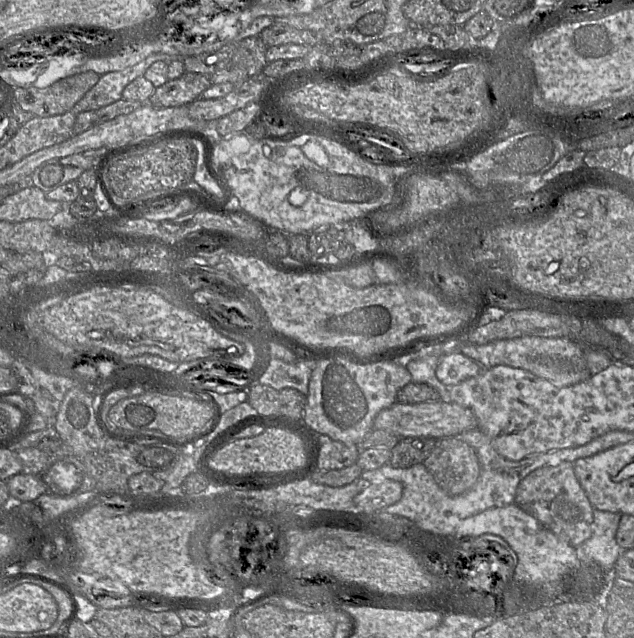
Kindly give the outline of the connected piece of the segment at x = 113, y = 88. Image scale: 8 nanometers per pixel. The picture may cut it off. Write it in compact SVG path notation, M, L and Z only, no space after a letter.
M159 52L155 54L151 54L142 61L138 62L133 66L129 66L123 70L117 72L109 72L102 76L100 76L99 81L97 84L92 87L75 105L74 107L68 111L73 112L75 115L79 114L80 112L84 111L97 111L101 107L107 106L112 104L120 99L122 99L122 92L124 88L134 81L136 78L141 77L144 75L146 70L156 61L163 61L167 65L169 65L175 59L183 59L181 57L172 57L168 54Z

